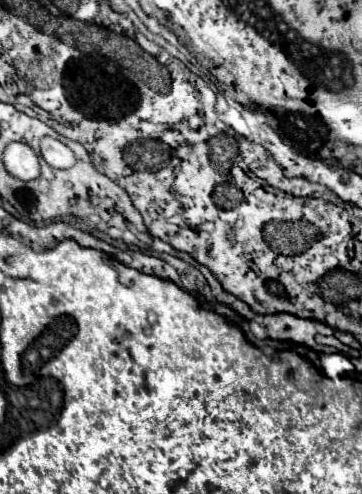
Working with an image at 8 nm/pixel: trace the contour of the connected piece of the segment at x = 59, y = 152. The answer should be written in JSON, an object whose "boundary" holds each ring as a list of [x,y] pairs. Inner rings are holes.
{"boundary":[[[44,137],[40,141],[40,155],[44,157],[44,161],[50,167],[56,167],[56,169],[68,169],[76,163],[74,153],[64,143],[60,143],[52,137]]]}

